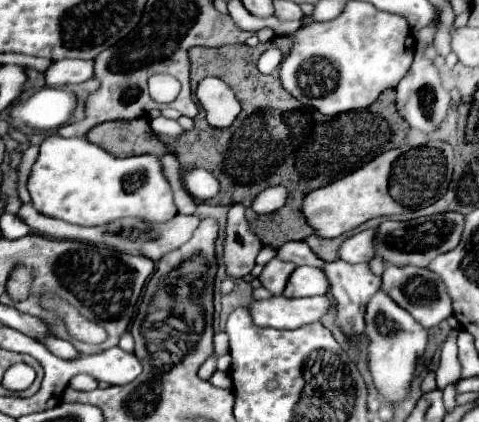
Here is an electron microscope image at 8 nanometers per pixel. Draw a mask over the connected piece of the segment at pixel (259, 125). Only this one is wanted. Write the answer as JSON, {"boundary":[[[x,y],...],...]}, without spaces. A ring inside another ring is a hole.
{"boundary":[[[275,36],[272,42],[260,42],[256,48],[246,44],[228,44],[220,48],[192,48],[190,50],[190,84],[196,92],[196,86],[206,76],[222,78],[238,96],[242,104],[242,112],[236,116],[230,128],[218,130],[208,126],[202,112],[194,118],[194,128],[184,138],[167,138],[159,136],[168,147],[176,148],[172,153],[176,155],[185,171],[189,170],[189,162],[206,162],[208,170],[216,174],[220,180],[220,192],[210,204],[244,204],[246,218],[250,228],[262,238],[266,246],[280,248],[284,242],[290,240],[304,240],[314,230],[306,224],[302,214],[302,200],[308,192],[326,186],[328,182],[342,178],[356,168],[364,166],[376,156],[398,148],[406,142],[408,130],[404,118],[400,118],[398,110],[392,102],[388,104],[372,104],[370,108],[344,112],[338,116],[324,116],[314,108],[304,106],[300,100],[292,98],[280,82],[278,72],[264,76],[258,72],[256,62],[258,56],[268,48],[274,46],[281,50],[284,58],[291,50],[292,41],[285,36]],[[272,184],[284,184],[290,190],[290,200],[278,214],[258,216],[250,210],[252,200],[264,188]]]}

